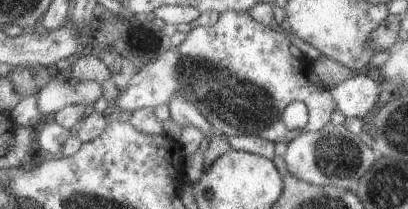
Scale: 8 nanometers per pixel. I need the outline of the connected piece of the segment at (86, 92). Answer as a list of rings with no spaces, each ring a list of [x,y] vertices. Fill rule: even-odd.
[[[64,69],[54,70],[48,84],[36,95],[37,109],[46,115],[55,115],[74,103],[93,105],[103,97],[103,86],[99,82],[78,83],[71,81]]]

